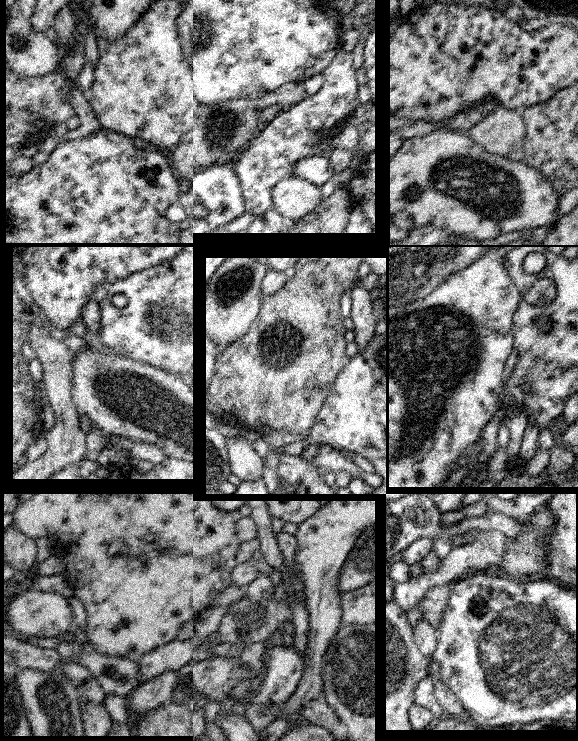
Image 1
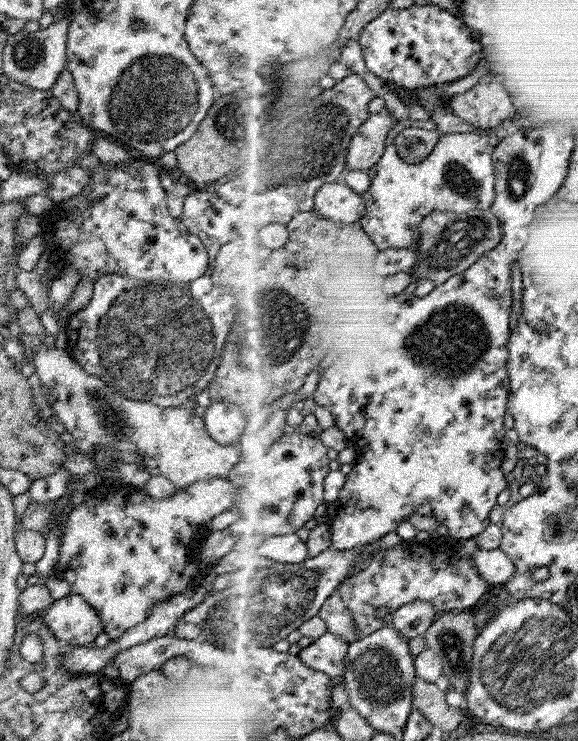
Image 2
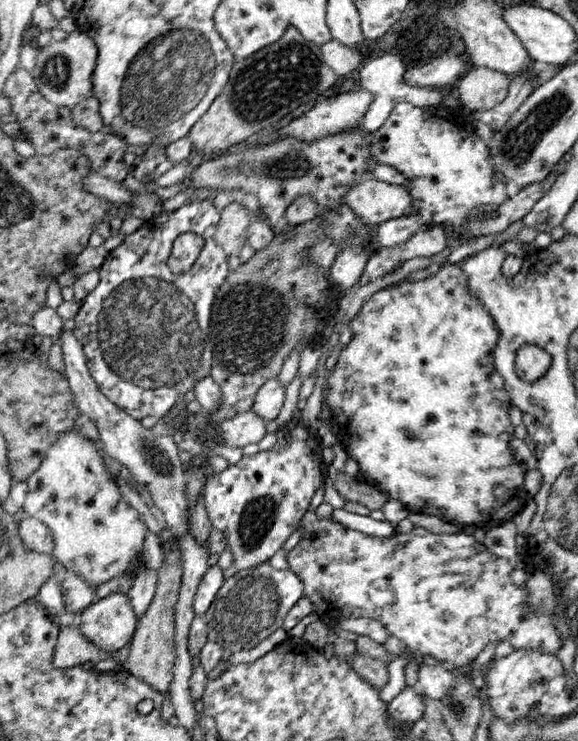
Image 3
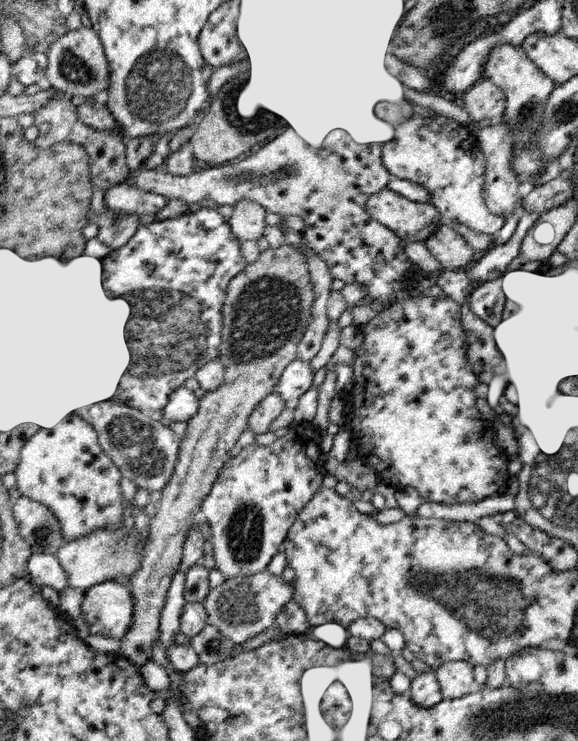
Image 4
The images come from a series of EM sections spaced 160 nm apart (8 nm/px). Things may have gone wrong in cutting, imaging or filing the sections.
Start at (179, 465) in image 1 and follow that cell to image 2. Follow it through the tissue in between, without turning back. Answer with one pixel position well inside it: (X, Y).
(124, 553)

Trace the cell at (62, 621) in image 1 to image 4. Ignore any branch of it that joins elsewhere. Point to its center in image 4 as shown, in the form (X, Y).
(109, 610)

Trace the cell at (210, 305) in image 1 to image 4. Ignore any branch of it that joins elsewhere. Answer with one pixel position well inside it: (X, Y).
(248, 219)

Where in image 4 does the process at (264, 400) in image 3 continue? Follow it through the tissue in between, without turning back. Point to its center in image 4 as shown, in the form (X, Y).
(296, 380)

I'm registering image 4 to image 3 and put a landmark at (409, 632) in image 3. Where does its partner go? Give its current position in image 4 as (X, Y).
(418, 632)

